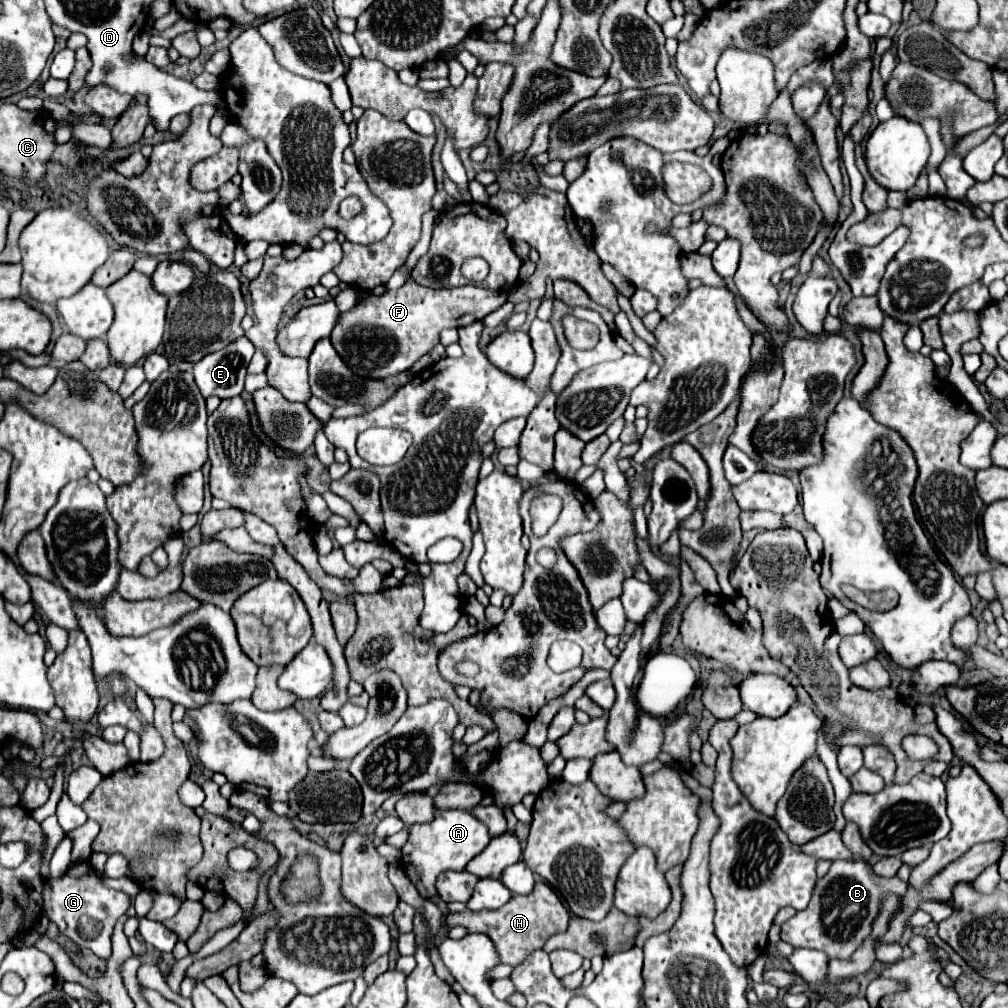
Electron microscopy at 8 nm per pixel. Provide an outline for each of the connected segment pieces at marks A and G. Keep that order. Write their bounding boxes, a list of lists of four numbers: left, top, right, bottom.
[[402,810,490,898],[42,872,130,960]]

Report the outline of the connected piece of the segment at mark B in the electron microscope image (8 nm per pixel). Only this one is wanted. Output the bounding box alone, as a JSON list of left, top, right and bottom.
[780,860,908,958]

